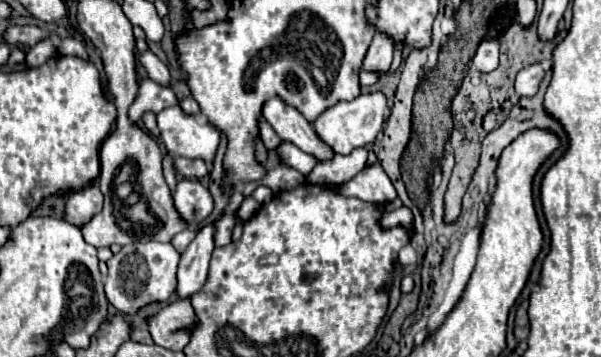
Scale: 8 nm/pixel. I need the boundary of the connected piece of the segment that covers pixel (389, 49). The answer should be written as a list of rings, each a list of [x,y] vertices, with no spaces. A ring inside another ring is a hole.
[[[376,32],[362,68],[388,72],[388,68],[392,64],[392,52],[394,52],[394,40],[390,40],[390,36],[386,36],[384,32]]]

